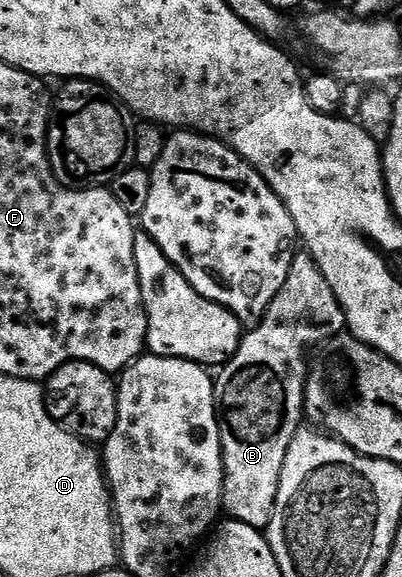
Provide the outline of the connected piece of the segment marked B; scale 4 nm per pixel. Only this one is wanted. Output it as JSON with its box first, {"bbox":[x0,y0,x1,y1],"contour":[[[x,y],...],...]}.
{"bbox":[214,252,346,531],"contour":[[[308,252],[295,253],[284,288],[280,288],[262,321],[243,333],[237,354],[216,374],[214,396],[222,445],[222,508],[233,521],[261,531],[269,527],[276,508],[280,472],[284,468],[286,453],[304,422],[308,373],[306,349],[314,345],[317,347],[346,329],[346,313],[340,300],[336,300],[336,292],[332,292],[332,284],[324,280],[324,272],[320,272],[314,257]]]}

